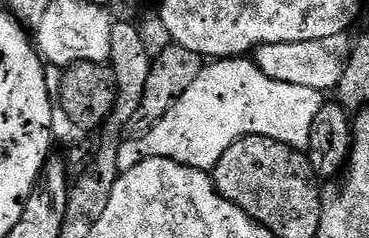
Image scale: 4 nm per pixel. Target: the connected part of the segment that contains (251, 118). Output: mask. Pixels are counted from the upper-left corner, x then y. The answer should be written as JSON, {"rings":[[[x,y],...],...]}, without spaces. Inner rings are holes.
{"rings":[[[251,58],[217,59],[209,62],[198,73],[198,81],[178,97],[166,117],[129,143],[121,142],[116,152],[116,164],[121,171],[134,169],[147,159],[169,159],[199,171],[211,172],[212,168],[238,141],[247,135],[270,137],[291,147],[307,149],[310,129],[322,102],[321,92],[302,85],[286,85],[266,77]]]}

